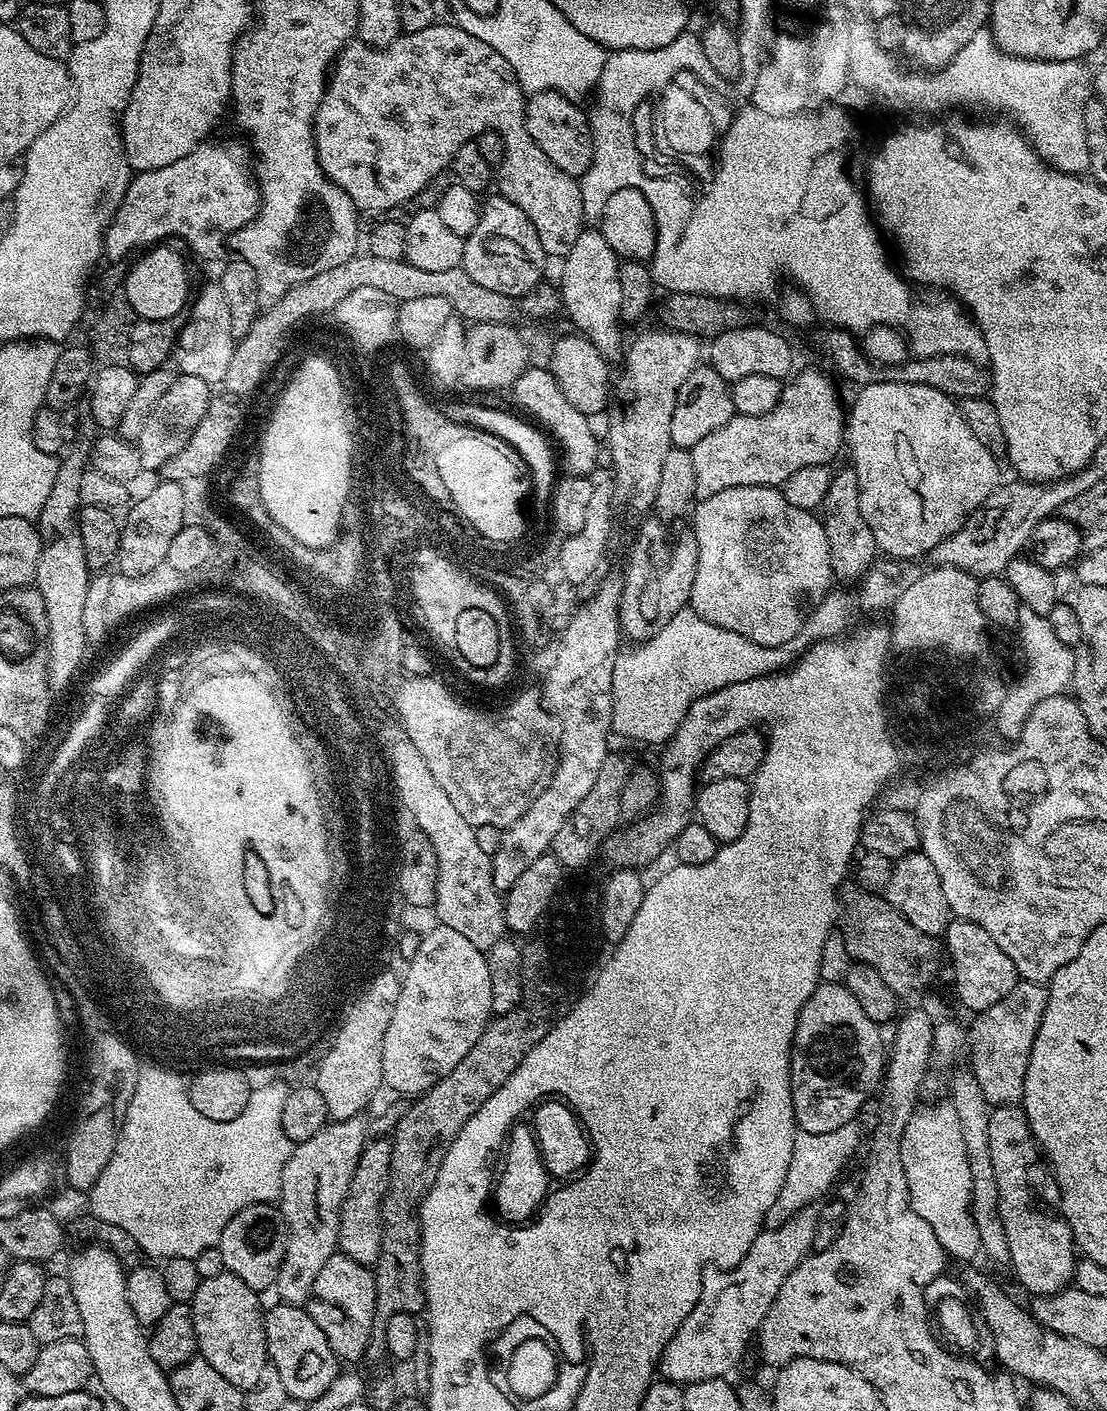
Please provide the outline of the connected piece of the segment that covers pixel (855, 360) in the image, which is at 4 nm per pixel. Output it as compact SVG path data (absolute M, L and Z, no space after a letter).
M829 327L828 332L820 336L820 344L828 351L830 359L836 363L836 368L848 380L853 380L856 386L865 384L878 384L882 380L897 380L907 384L925 384L934 386L936 390L942 390L953 398L971 398L984 396L990 388L990 376L984 372L979 363L974 360L967 360L965 356L931 356L925 360L909 358L903 364L895 366L881 366L870 359L869 353L858 343L853 333L842 329Z

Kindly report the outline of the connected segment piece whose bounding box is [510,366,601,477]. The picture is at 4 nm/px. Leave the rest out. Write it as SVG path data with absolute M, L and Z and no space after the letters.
M547 367L527 368L518 378L518 382L512 384L510 395L537 420L533 421L555 441L558 448L560 443L560 448L564 451L564 464L571 475L591 477L597 471L597 453L601 441L596 438L596 432L592 429L593 421L574 410L570 402L566 402L554 374Z

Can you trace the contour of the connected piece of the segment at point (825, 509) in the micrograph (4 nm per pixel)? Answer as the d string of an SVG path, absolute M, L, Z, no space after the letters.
M850 466L833 471L830 490L822 505L822 519L826 530L826 542L830 545L830 566L837 581L859 581L865 570L878 558L878 549L866 518L862 518L862 506L858 506L858 474Z

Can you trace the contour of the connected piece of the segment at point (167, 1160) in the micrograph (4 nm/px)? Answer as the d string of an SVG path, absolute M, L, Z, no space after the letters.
M264 1084L261 1088L260 1085L253 1087L250 1102L246 1102L242 1114L238 1114L238 1118L230 1122L214 1122L203 1114L198 1114L198 1110L194 1110L194 1105L190 1103L188 1092L135 1092L134 1098L130 1098L130 1106L126 1106L126 1118L122 1122L122 1130L114 1154L110 1162L106 1162L106 1170L98 1174L98 1182L94 1182L94 1186L87 1193L86 1199L93 1212L91 1215L101 1225L126 1230L126 1234L130 1234L130 1238L138 1242L140 1251L145 1257L157 1256L157 1261L160 1262L170 1258L195 1260L198 1254L202 1254L202 1250L217 1247L222 1238L222 1230L226 1230L234 1214L238 1214L251 1204L270 1204L279 1201L282 1190L282 1170L294 1147L292 1140L286 1138L286 1130L282 1130L282 1106L286 1106L289 1091L289 1085L284 1084Z

